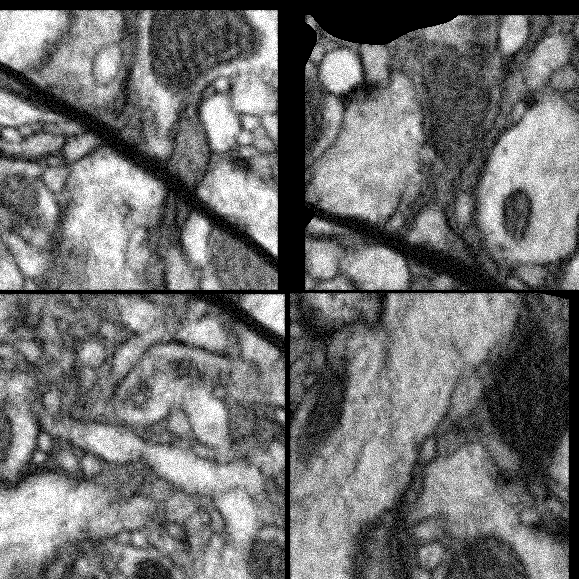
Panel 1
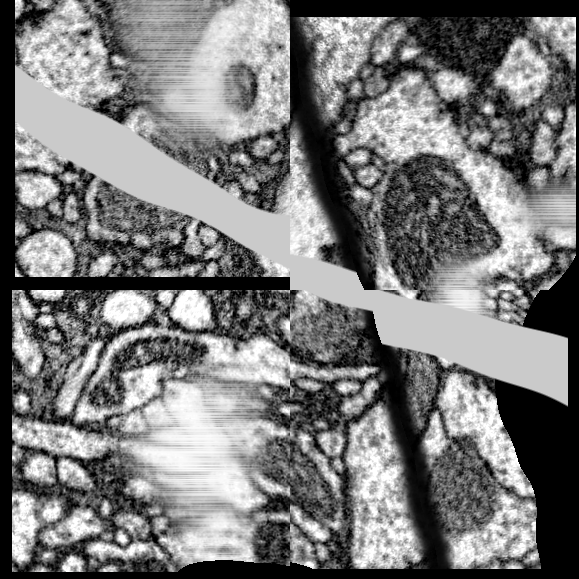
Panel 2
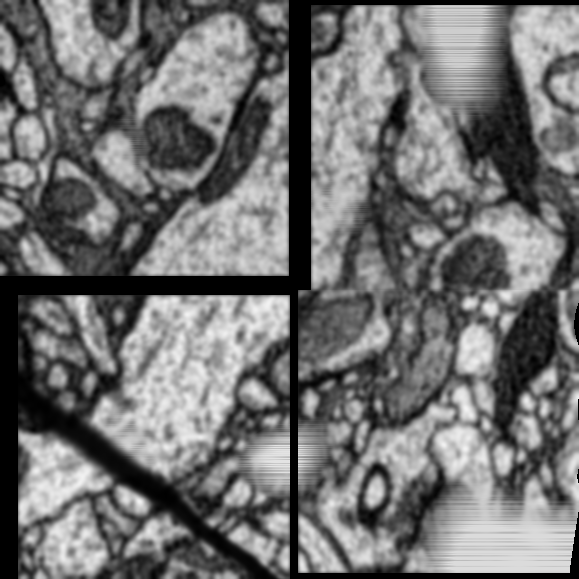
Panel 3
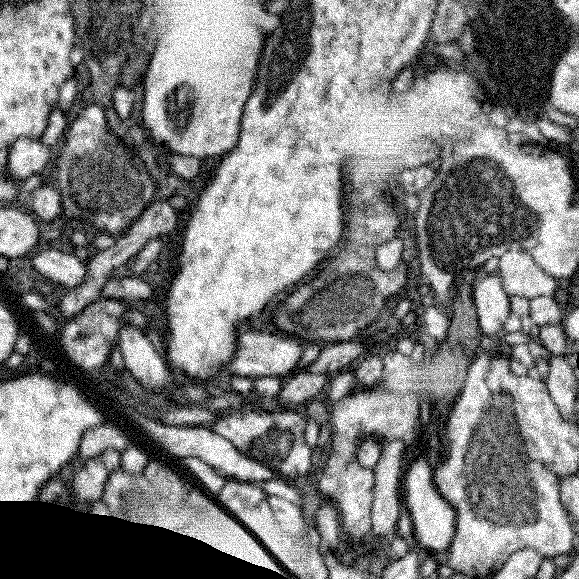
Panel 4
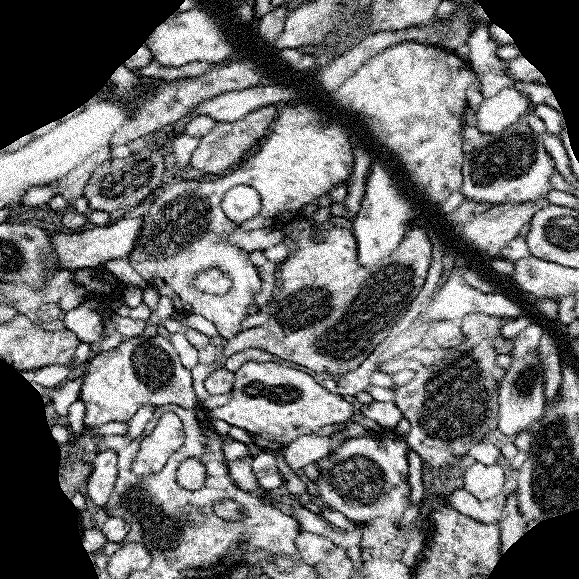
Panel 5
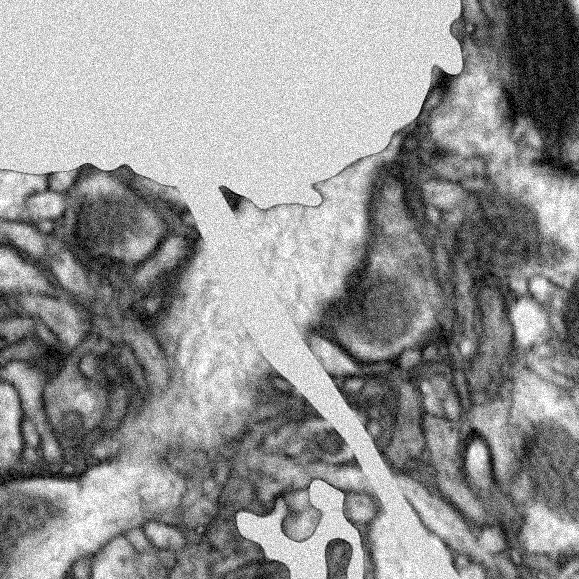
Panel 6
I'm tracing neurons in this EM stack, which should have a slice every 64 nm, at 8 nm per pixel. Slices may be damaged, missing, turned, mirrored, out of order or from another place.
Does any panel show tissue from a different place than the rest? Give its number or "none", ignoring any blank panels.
5

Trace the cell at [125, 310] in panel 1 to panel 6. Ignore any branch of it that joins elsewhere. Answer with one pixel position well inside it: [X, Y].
[62, 316]

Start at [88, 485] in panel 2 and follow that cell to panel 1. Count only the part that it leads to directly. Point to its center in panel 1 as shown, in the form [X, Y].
[90, 466]

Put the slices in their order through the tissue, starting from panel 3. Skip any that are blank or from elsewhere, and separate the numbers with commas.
3, 6, 4, 1, 2

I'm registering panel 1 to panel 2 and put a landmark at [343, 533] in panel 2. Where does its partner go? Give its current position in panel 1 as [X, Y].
[49, 267]

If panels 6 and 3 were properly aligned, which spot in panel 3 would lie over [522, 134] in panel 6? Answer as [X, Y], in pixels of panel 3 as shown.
[485, 172]

